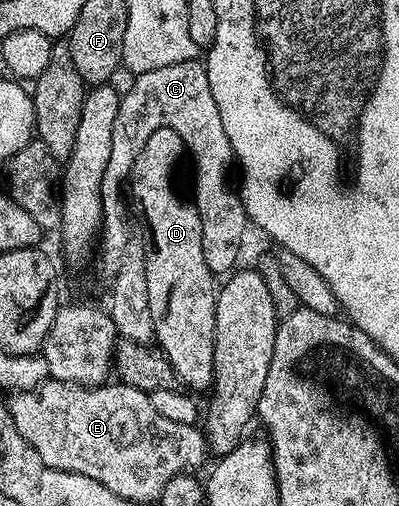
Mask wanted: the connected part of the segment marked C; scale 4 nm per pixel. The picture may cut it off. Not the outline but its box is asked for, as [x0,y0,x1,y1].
[116,58,249,273]

